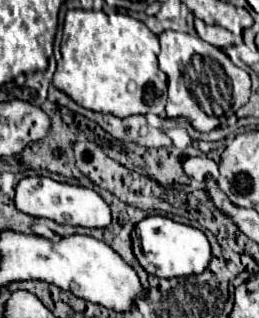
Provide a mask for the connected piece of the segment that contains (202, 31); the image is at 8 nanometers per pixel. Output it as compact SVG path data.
M196 19L196 31L198 31L198 35L200 35L204 41L208 41L208 43L220 47L220 49L243 43L242 35L234 35L228 31L228 29L222 29L222 27L218 27L218 25L216 25L216 27L208 27L208 25L206 25L204 21L200 21L200 19Z

